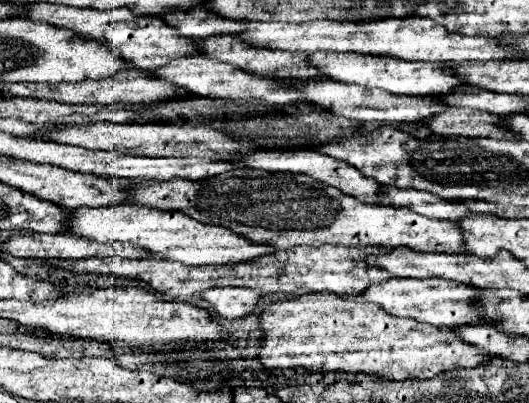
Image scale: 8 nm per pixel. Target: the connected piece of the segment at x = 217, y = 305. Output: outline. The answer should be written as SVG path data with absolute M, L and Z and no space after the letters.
M212 288L202 292L202 298L212 304L212 308L222 318L242 318L250 316L264 294L260 290L248 288Z

